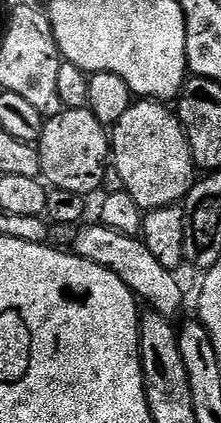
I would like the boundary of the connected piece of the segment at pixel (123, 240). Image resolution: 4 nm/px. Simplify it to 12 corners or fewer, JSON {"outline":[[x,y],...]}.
{"outline":[[101,222],[77,228],[73,254],[116,273],[151,312],[182,311],[178,275],[141,238]]}

